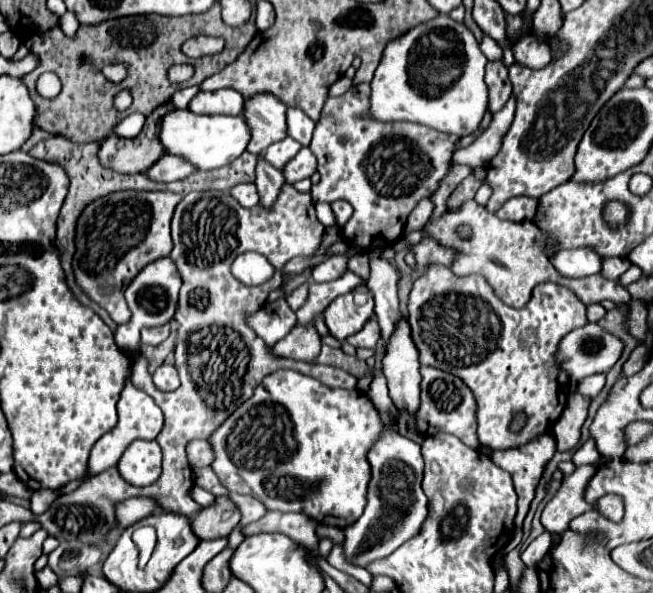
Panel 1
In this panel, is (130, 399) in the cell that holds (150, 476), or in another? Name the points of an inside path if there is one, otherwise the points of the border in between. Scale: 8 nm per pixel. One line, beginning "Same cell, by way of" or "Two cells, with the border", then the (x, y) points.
Two cells, with the border (116, 466), (119, 459), (123, 455), (124, 450), (126, 450), (127, 447), (134, 440), (156, 439)

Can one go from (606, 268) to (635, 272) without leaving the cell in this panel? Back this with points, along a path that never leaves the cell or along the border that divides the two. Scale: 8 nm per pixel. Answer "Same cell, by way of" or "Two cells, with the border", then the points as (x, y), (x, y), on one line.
Two cells, with the border (618, 280), (619, 277), (621, 277), (621, 275), (623, 275), (623, 273), (627, 271), (627, 269), (631, 268), (632, 264)

